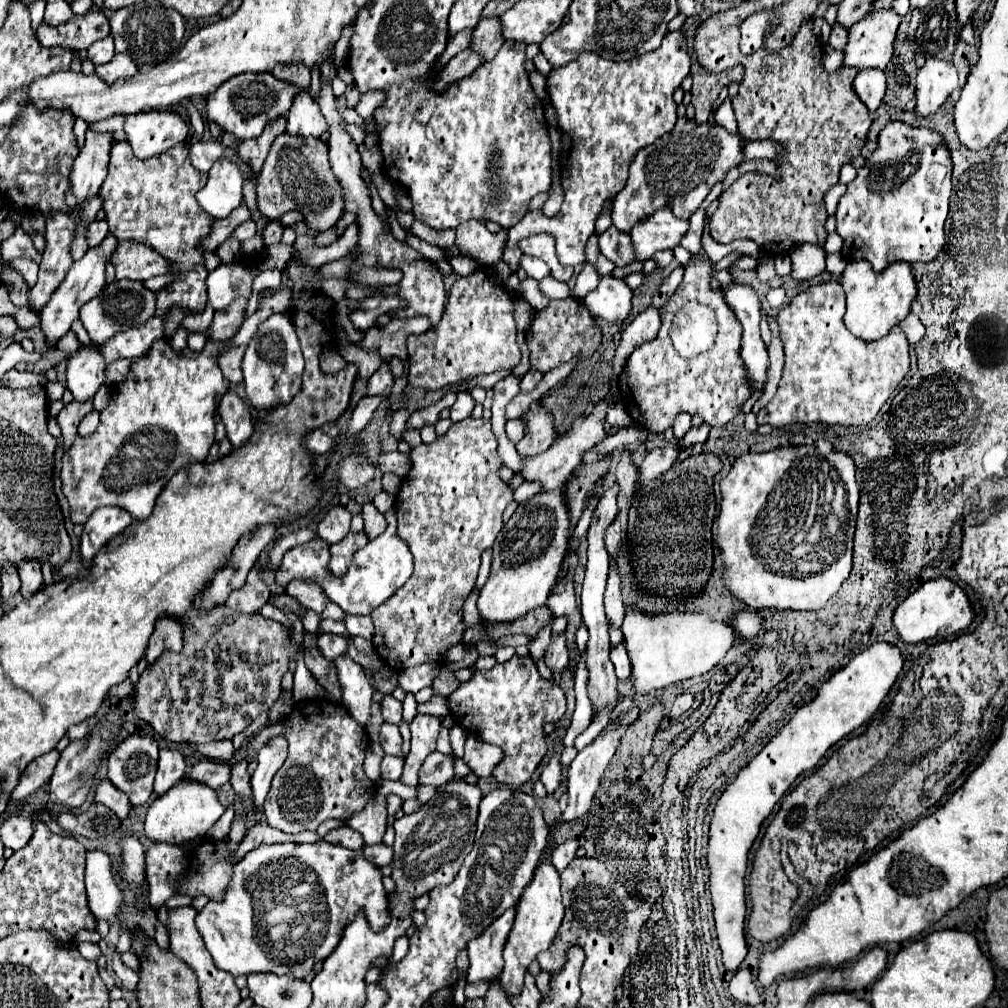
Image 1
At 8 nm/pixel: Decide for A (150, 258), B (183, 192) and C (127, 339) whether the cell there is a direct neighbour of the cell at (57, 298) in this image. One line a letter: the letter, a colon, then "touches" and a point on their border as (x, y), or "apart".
A: touches (114, 251)
B: touches (114, 236)
C: apart

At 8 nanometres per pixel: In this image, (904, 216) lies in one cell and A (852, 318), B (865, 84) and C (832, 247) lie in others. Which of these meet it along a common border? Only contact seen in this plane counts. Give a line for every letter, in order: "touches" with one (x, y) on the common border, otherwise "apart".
A: touches (882, 269)
B: apart
C: touches (843, 241)

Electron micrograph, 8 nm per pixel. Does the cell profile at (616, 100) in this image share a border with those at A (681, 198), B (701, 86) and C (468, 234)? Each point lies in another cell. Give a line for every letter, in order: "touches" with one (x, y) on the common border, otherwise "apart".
A: touches (637, 152)
B: touches (690, 65)
C: touches (505, 244)

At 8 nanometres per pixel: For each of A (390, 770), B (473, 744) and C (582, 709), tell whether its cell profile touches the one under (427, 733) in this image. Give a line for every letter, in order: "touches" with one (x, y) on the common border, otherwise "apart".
A: touches (402, 770)
B: apart
C: apart

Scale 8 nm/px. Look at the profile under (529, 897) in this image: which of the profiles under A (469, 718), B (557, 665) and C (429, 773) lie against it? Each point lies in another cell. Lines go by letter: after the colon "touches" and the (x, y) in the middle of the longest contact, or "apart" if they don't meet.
A: apart
B: apart
C: apart

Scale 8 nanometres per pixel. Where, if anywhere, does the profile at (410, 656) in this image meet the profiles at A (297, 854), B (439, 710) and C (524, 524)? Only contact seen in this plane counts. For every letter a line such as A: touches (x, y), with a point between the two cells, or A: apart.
A: apart
B: apart
C: touches (495, 537)

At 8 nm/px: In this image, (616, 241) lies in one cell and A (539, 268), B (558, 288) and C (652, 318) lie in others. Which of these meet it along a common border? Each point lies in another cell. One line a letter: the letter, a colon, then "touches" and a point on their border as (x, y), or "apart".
A: apart
B: apart
C: apart

